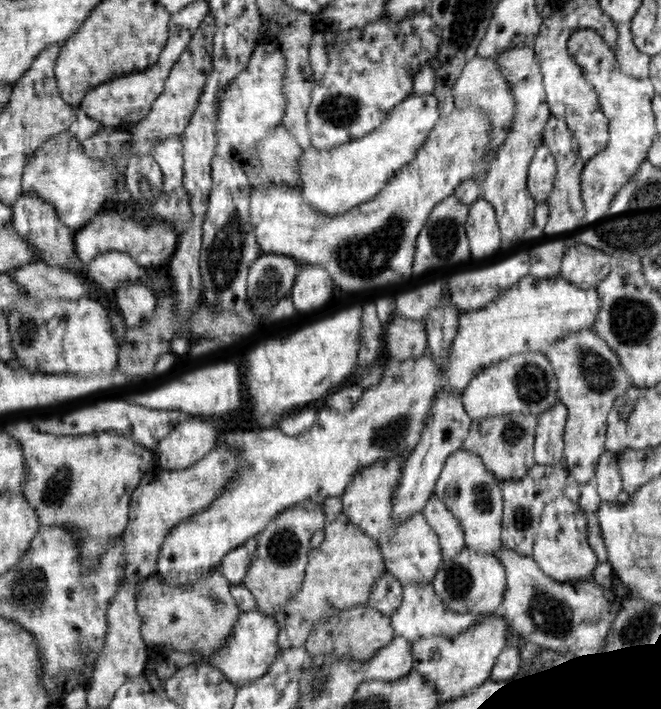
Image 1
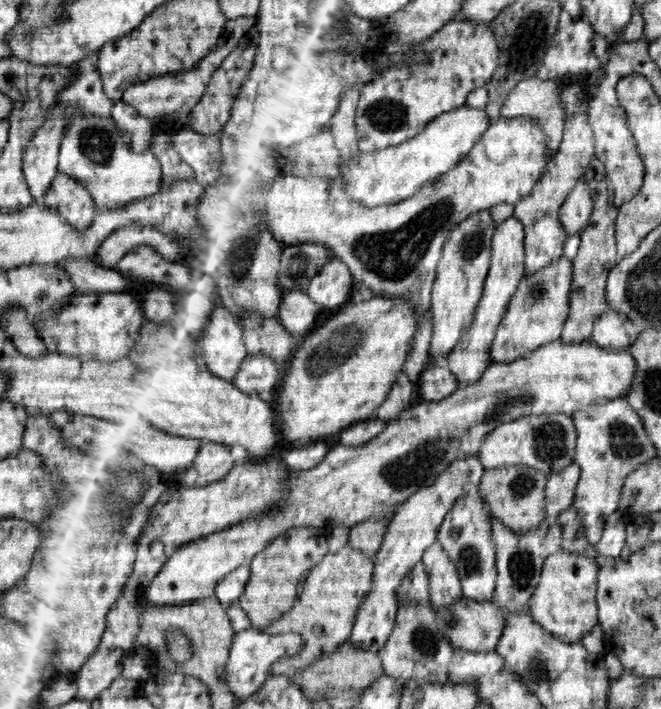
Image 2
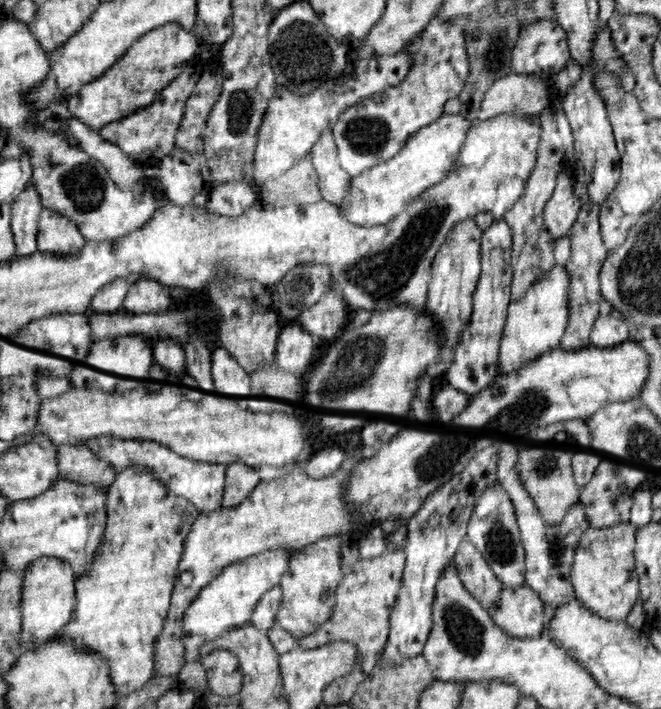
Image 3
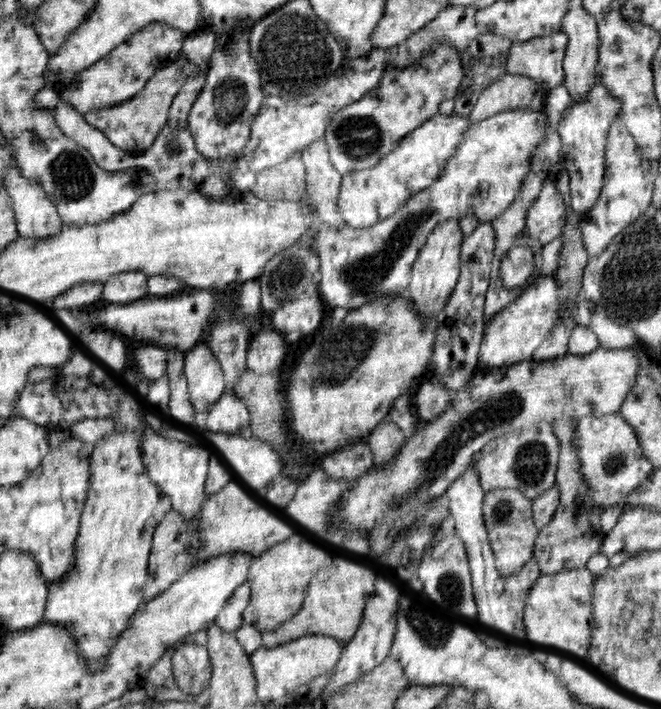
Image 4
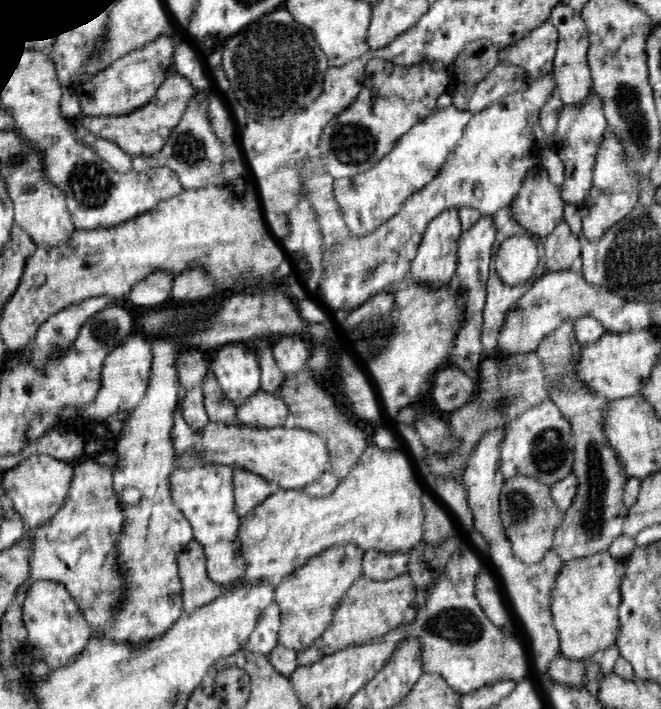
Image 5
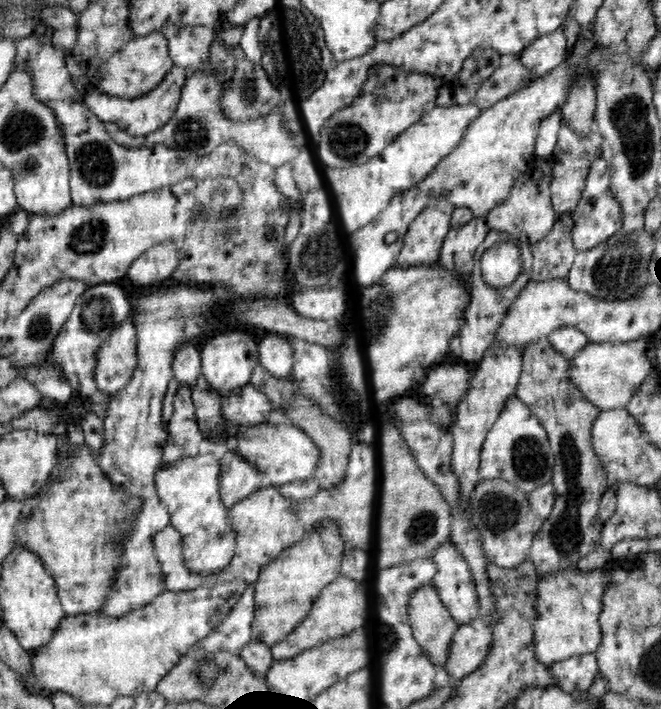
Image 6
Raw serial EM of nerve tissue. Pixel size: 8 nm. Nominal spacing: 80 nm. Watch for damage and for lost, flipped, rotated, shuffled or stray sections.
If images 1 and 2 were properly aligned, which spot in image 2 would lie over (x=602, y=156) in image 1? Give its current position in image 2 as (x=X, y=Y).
(x=639, y=201)

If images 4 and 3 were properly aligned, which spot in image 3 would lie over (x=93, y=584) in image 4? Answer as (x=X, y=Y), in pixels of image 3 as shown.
(x=125, y=592)

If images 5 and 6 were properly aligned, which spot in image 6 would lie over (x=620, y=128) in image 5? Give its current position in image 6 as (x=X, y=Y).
(x=620, y=140)

